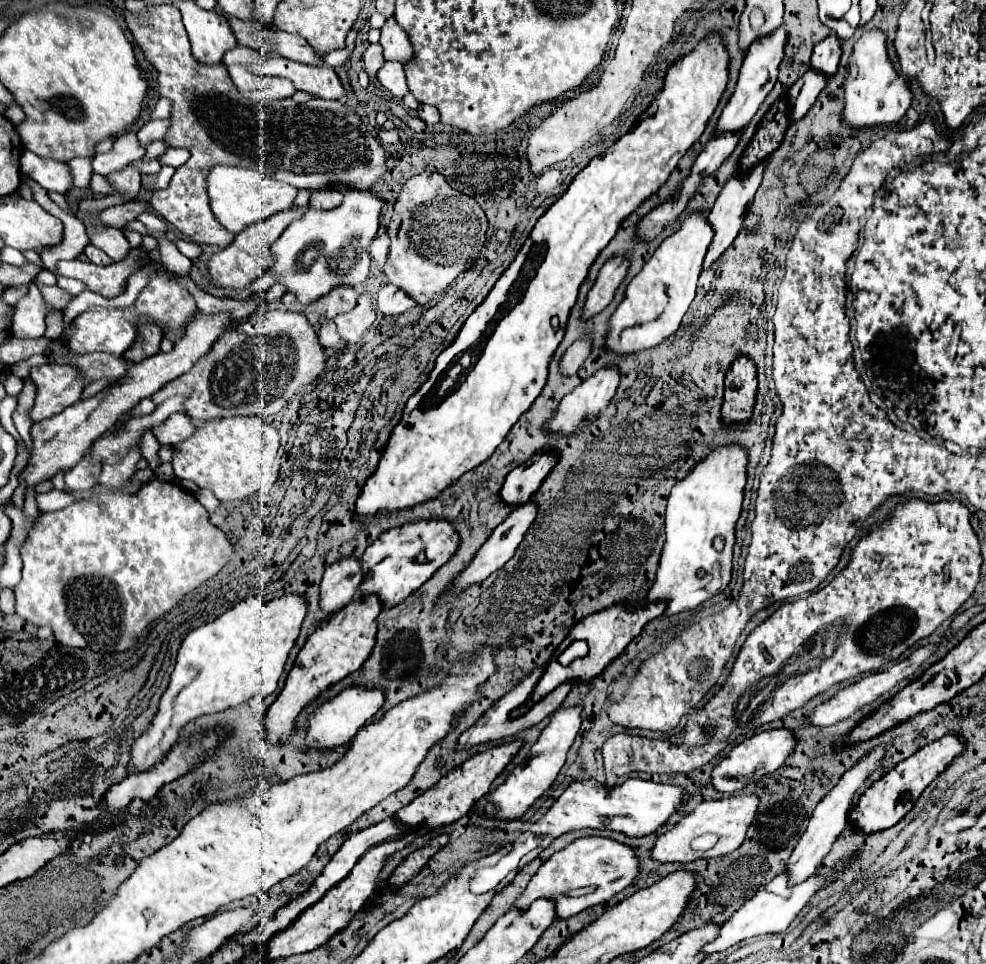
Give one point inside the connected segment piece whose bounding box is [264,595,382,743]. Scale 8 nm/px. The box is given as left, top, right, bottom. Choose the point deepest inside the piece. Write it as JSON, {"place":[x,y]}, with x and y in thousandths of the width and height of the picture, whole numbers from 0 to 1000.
{"place":[347,666]}

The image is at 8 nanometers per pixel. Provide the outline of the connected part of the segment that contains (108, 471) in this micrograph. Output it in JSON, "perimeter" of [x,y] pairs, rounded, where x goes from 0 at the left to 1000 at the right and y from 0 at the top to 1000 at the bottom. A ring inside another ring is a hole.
{"perimeter":[[[134,466],[132,472],[124,474],[122,480],[118,480],[118,482],[105,482],[103,495],[101,495],[101,503],[114,505],[114,507],[122,507],[138,491],[138,478],[142,474],[144,474],[142,466]]]}

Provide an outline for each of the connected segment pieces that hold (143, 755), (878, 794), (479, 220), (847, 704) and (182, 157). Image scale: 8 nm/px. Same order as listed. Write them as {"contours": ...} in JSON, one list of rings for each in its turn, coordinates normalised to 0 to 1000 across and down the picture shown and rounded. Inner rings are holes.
{"contours":[[[[286,617],[276,623],[252,619],[221,642],[193,655],[181,675],[178,692],[152,756],[136,771],[132,802],[148,800],[181,769],[183,756],[209,740],[239,733],[256,723],[280,717],[294,673],[298,671],[312,634],[308,617]]],[[[961,760],[955,767],[941,771],[939,775],[929,779],[925,785],[911,791],[903,802],[899,802],[895,808],[890,808],[870,829],[870,833],[862,841],[862,856],[874,864],[888,864],[888,862],[897,862],[897,860],[909,856],[925,839],[925,833],[943,814],[943,810],[949,808],[961,796],[961,791],[970,783],[976,781],[976,777],[978,777],[978,767],[974,767],[970,760]]],[[[426,179],[412,188],[400,211],[394,233],[398,254],[389,283],[398,296],[406,298],[416,308],[428,306],[428,310],[438,310],[483,273],[493,250],[493,238],[493,223],[479,204],[460,198],[446,179]]],[[[949,669],[931,671],[931,673],[929,673],[923,682],[919,682],[917,686],[913,686],[913,688],[909,688],[909,690],[905,690],[905,692],[892,696],[892,698],[880,700],[880,702],[876,702],[876,704],[872,704],[872,706],[868,706],[868,709],[864,709],[864,711],[860,711],[860,713],[856,713],[856,715],[850,715],[850,717],[844,721],[844,725],[832,729],[832,731],[817,744],[819,752],[836,754],[836,752],[846,752],[846,750],[850,750],[850,748],[854,748],[854,746],[858,746],[858,744],[864,744],[874,731],[892,725],[892,721],[905,717],[909,709],[913,709],[913,706],[917,706],[921,700],[925,700],[925,698],[939,686],[939,682],[943,682],[947,675],[949,675]]],[[[170,155],[160,167],[164,171],[174,171],[174,173],[183,173],[187,167],[191,165],[191,157],[189,155]]]]}

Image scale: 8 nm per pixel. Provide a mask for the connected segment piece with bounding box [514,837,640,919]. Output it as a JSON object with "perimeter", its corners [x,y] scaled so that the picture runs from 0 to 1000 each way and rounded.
{"perimeter":[[[590,868],[580,872],[570,883],[562,885],[546,901],[546,906],[533,918],[531,926],[523,933],[521,941],[525,941],[525,945],[533,945],[544,933],[552,930],[562,935],[562,945],[566,953],[576,953],[596,941],[615,937],[619,930],[635,922],[647,906],[647,891],[643,889],[641,879],[615,868]]]}

